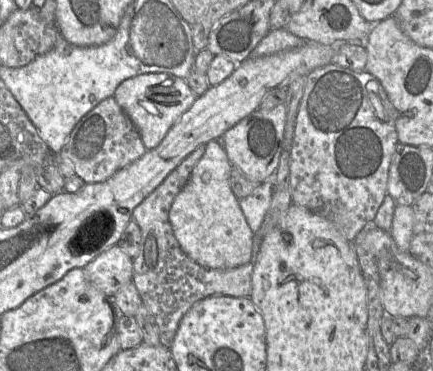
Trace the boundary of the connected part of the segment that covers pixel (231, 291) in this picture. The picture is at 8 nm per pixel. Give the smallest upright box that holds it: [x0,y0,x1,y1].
[132,145,254,348]

